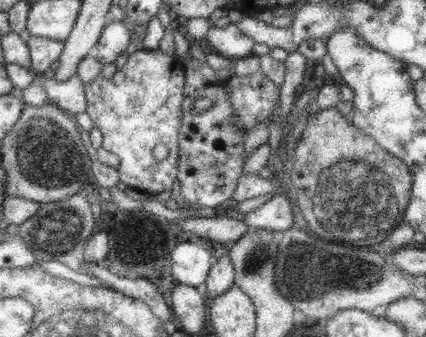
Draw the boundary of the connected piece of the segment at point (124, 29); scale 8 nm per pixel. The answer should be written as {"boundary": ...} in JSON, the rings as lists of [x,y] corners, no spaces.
{"boundary":[[[108,19],[95,45],[95,56],[101,65],[115,61],[132,41],[131,28],[126,22]]]}

